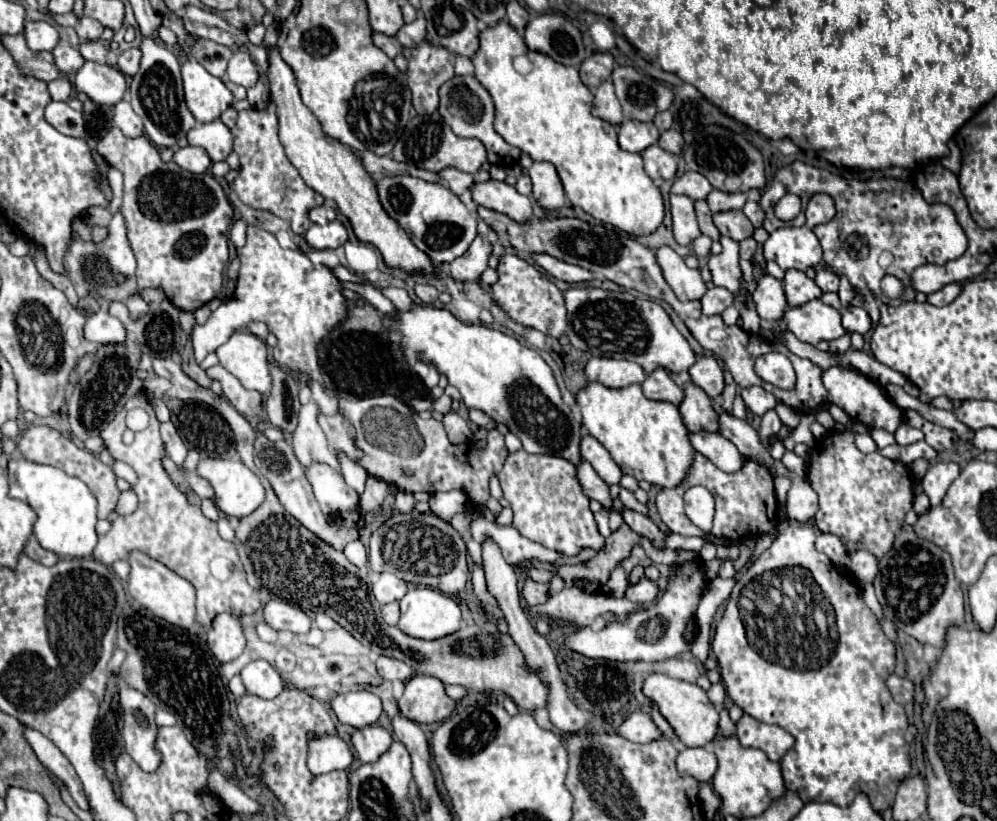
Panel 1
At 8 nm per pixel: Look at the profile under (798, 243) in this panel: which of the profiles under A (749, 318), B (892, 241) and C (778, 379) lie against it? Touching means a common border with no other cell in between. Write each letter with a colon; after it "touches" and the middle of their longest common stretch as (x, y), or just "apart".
A: apart
B: touches (787, 225)
C: apart

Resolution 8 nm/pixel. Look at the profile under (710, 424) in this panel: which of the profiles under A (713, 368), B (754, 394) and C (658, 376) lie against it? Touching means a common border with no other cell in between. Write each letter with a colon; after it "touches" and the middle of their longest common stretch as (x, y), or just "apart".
A: touches (703, 390)
B: apart
C: touches (683, 395)

